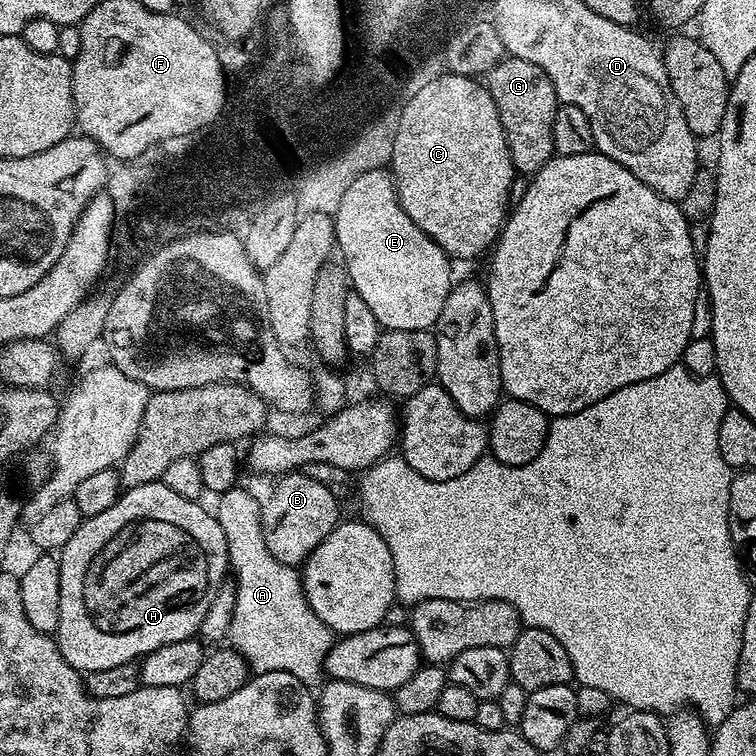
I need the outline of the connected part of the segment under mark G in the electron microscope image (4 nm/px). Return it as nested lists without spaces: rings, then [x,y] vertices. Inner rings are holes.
[[[508,56],[501,59],[488,71],[486,87],[490,98],[494,98],[494,106],[498,110],[498,118],[502,122],[502,130],[506,134],[513,169],[520,174],[536,173],[554,155],[554,114],[558,107],[554,82],[550,82],[546,70],[542,70],[542,66],[534,66],[534,62],[526,62],[517,56]]]

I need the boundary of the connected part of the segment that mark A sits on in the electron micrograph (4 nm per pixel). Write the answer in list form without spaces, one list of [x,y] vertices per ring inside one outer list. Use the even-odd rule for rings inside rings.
[[[237,486],[219,493],[217,500],[220,501],[214,507],[214,515],[222,526],[222,534],[226,534],[228,566],[231,575],[236,575],[236,605],[228,631],[231,647],[242,654],[253,673],[285,672],[294,674],[294,678],[299,680],[312,682],[316,675],[324,672],[324,659],[328,657],[328,651],[334,643],[333,632],[322,622],[322,618],[318,618],[318,614],[314,614],[314,610],[310,610],[304,596],[301,573],[295,567],[278,562],[278,558],[274,558],[270,550],[266,550],[266,538],[262,538],[261,501],[258,496],[256,500],[254,493],[247,492],[243,486]]]

